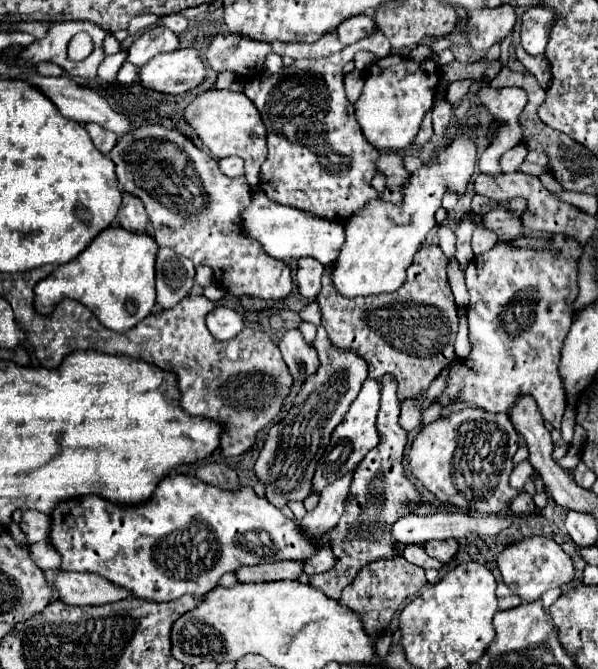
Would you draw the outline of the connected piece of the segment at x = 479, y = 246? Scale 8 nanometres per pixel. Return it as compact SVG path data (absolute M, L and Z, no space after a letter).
M475 230L471 238L471 248L475 256L481 256L483 252L491 250L497 244L497 236L491 230Z

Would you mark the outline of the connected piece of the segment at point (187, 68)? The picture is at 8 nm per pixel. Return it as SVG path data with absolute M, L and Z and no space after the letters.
M181 48L171 54L159 54L139 68L139 80L145 88L163 94L183 94L197 88L205 78L205 64L197 50Z

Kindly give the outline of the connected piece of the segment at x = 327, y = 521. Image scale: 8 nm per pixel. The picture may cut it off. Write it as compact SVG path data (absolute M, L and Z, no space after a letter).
M353 474L337 478L331 486L327 486L327 490L321 492L317 508L307 512L303 520L299 520L299 526L303 526L303 530L307 530L311 538L323 538L323 534L327 534L339 522L345 510L345 498L347 498L351 480L353 480Z

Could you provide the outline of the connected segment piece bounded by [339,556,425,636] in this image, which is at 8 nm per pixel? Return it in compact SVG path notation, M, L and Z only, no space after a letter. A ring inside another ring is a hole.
M395 556L391 560L371 562L365 570L361 570L359 576L353 580L353 584L343 590L339 602L361 616L367 634L371 634L373 630L373 636L379 636L391 624L393 614L401 610L405 602L415 598L423 586L425 586L425 572L419 566L411 566L409 562L405 562L403 556ZM397 562L401 564L399 568Z

